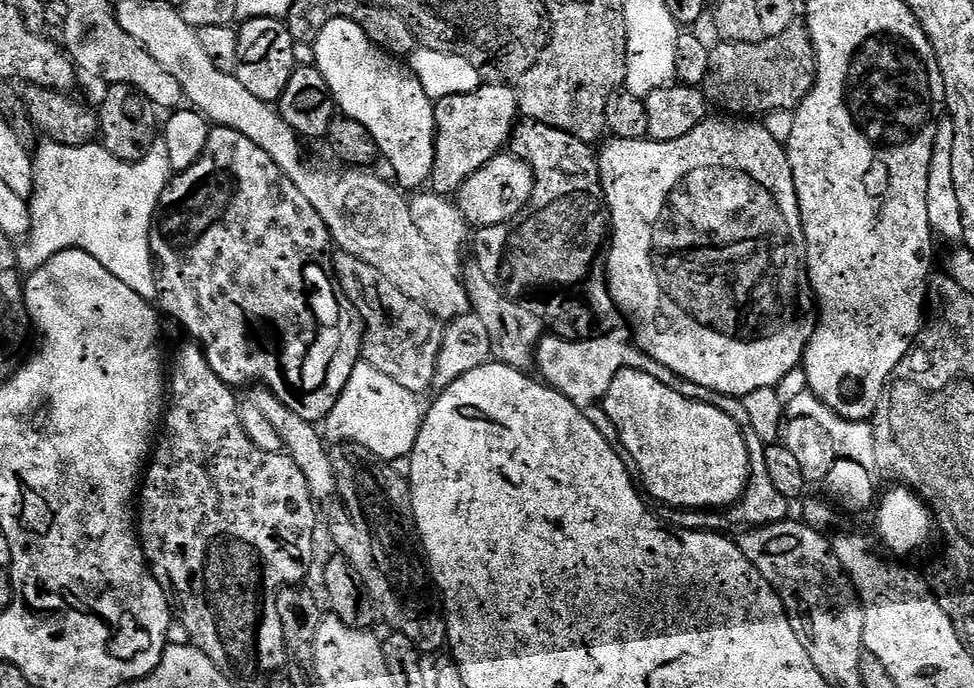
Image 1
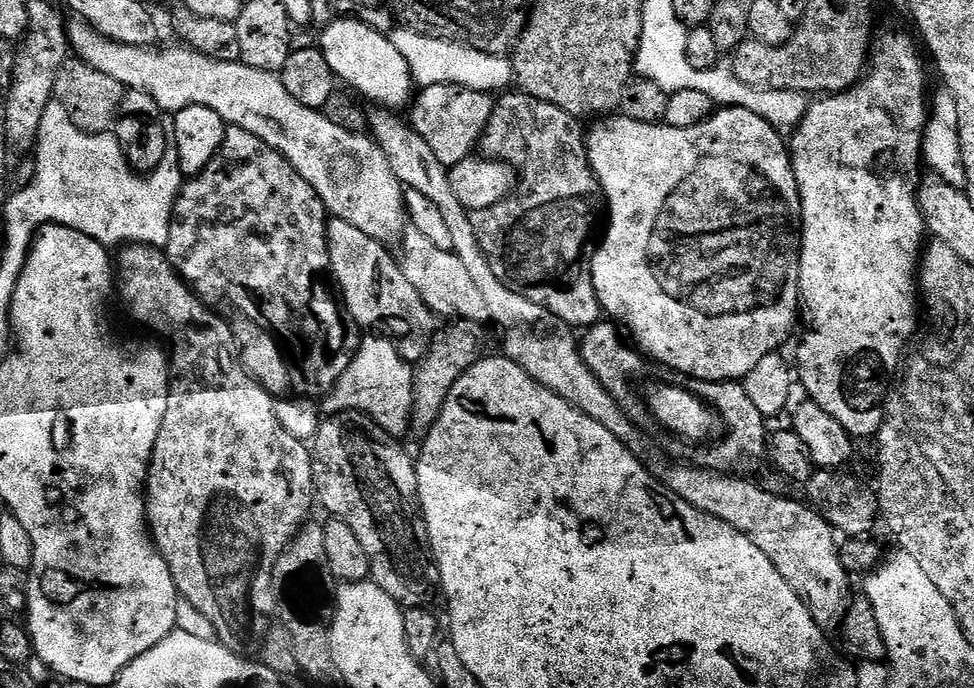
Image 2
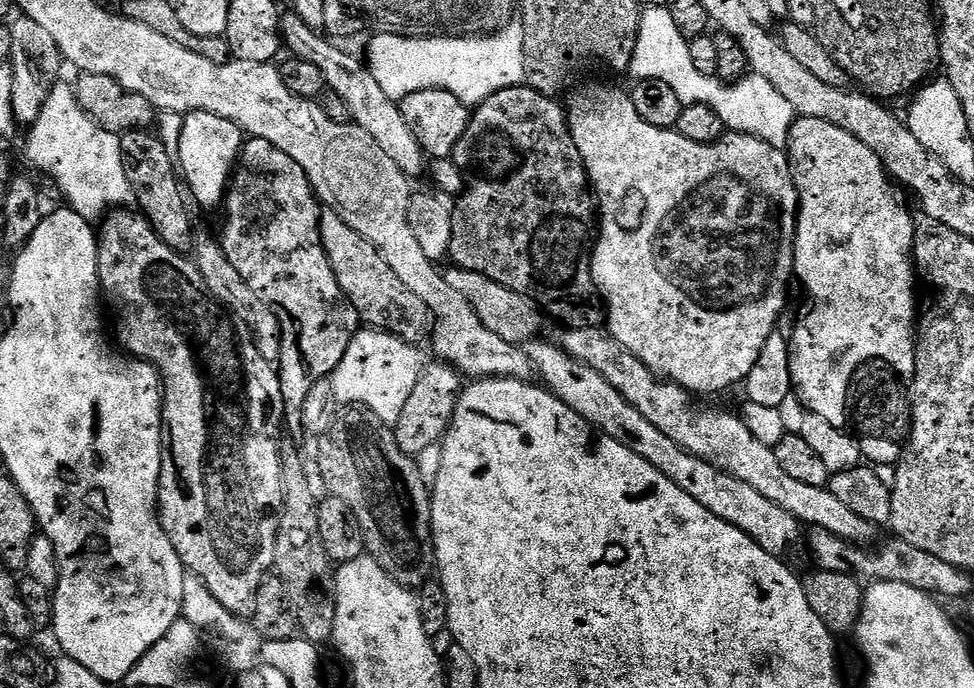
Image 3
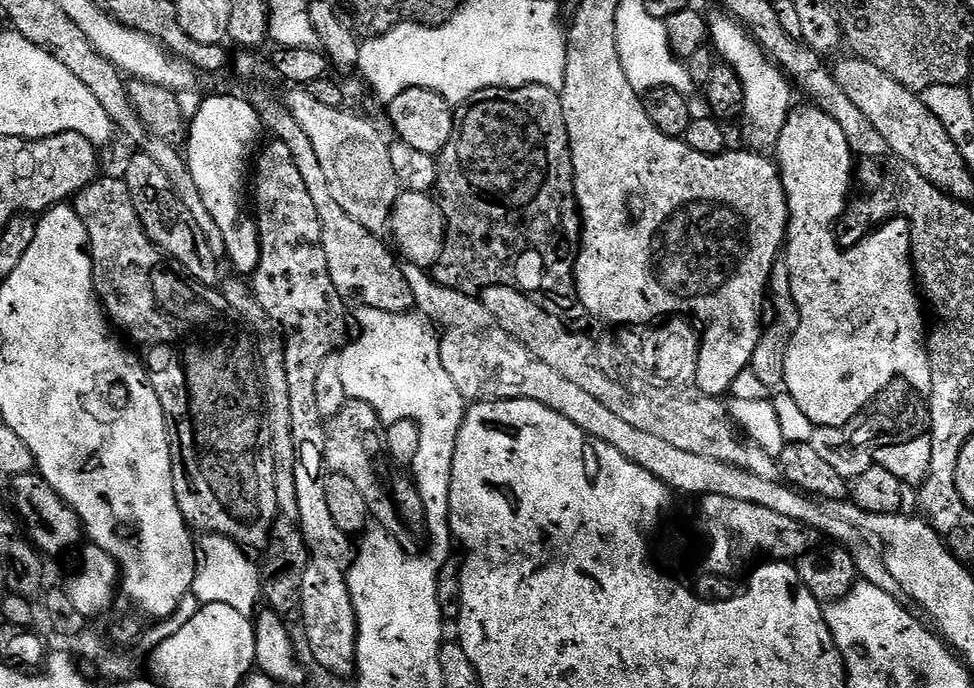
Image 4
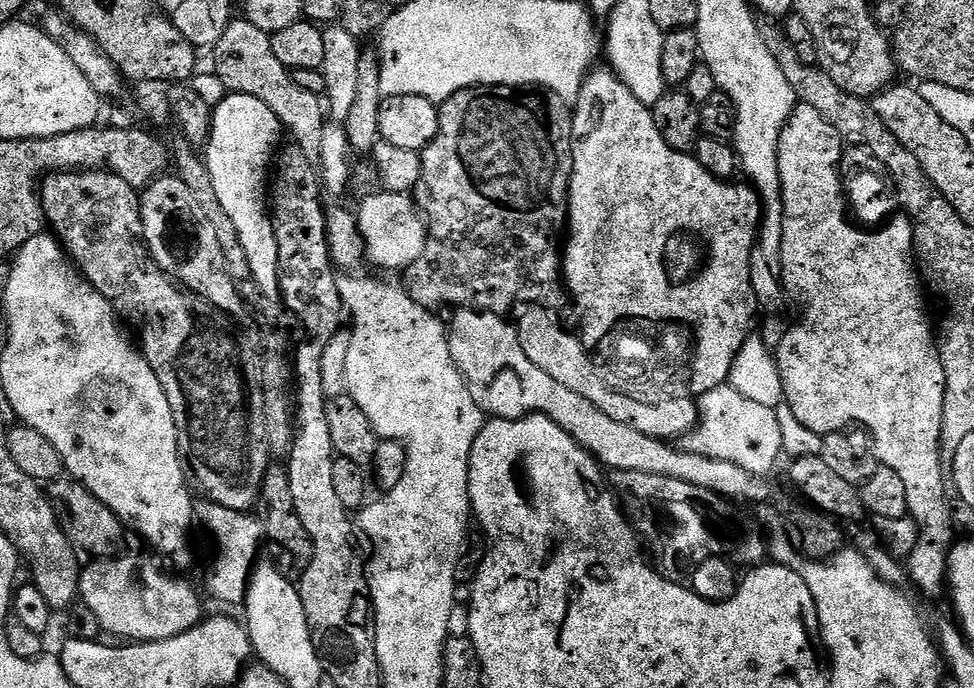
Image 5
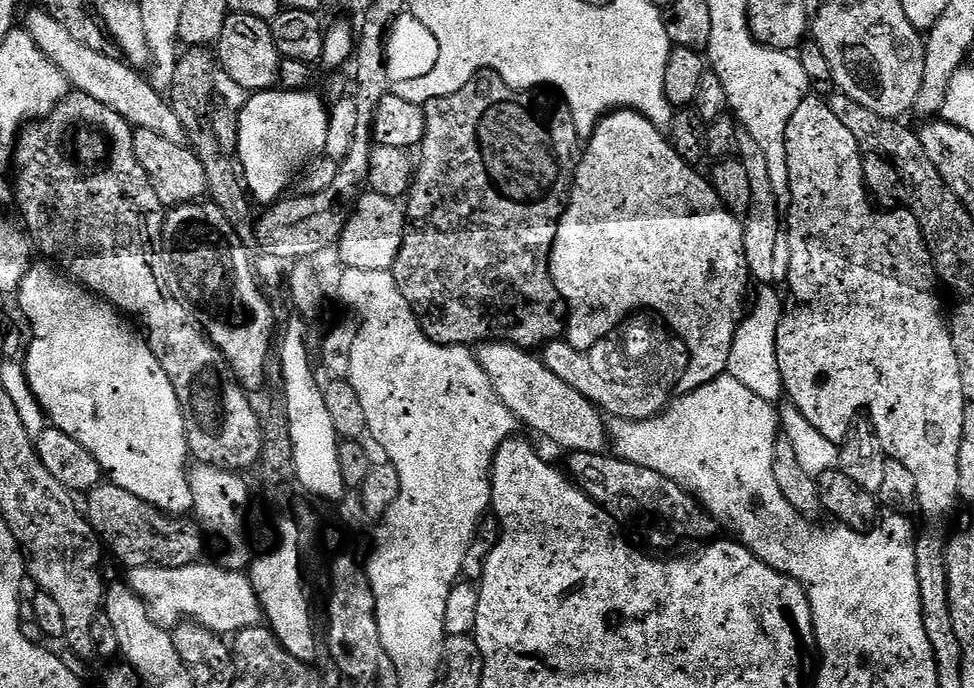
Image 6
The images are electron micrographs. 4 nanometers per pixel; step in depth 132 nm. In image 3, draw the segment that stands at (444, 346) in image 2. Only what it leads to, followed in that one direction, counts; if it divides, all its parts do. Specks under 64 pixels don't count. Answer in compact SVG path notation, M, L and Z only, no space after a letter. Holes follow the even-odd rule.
M443 362L429 363L421 374L409 401L403 406L402 414L393 427L395 440L399 449L407 456L419 457L432 446L437 447L442 441L449 425L452 423L456 401L462 391L461 375L451 365Z

